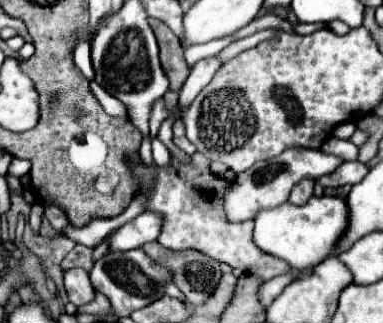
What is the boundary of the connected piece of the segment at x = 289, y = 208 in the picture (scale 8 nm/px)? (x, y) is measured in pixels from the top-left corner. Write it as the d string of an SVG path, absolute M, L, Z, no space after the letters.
M313 196L305 206L293 206L291 202L285 202L271 210L261 210L255 218L255 244L285 262L289 262L293 268L309 268L331 254L337 252L337 244L347 232L349 226L349 208L345 198L337 196Z

